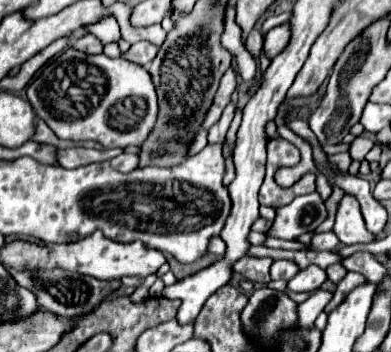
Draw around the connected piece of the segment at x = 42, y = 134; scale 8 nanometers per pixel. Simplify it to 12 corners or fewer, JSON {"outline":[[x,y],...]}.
{"outline":[[44,120],[38,128],[32,140],[42,144],[54,144],[58,148],[82,146],[80,142],[60,140]]}

